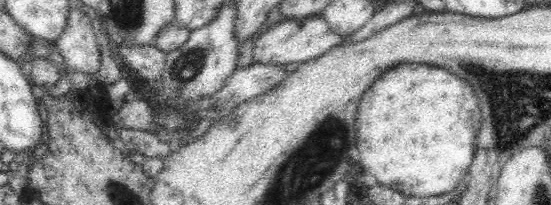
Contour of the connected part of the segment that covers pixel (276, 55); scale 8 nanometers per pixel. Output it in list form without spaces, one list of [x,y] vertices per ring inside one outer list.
[[[322,16],[285,19],[284,22],[281,21],[270,26],[267,31],[258,36],[254,44],[251,62],[267,65],[303,63],[339,46],[344,38],[344,35],[332,32]]]

